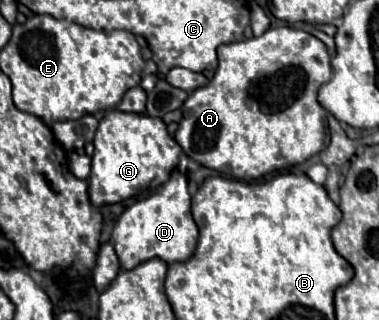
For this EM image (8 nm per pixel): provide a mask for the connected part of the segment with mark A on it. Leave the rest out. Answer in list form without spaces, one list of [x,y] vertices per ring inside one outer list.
[[[279,26],[265,34],[217,48],[219,66],[213,80],[197,88],[185,100],[183,118],[175,132],[183,152],[205,168],[229,174],[237,180],[257,180],[265,174],[301,164],[321,152],[327,142],[327,112],[317,104],[317,88],[331,76],[331,58],[321,40],[303,30]]]

